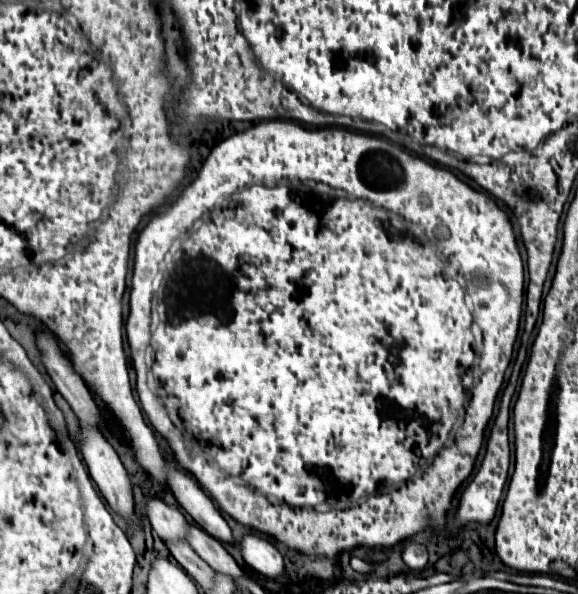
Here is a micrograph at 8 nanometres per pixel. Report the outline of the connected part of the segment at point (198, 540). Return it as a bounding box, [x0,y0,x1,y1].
[189,526,245,578]

